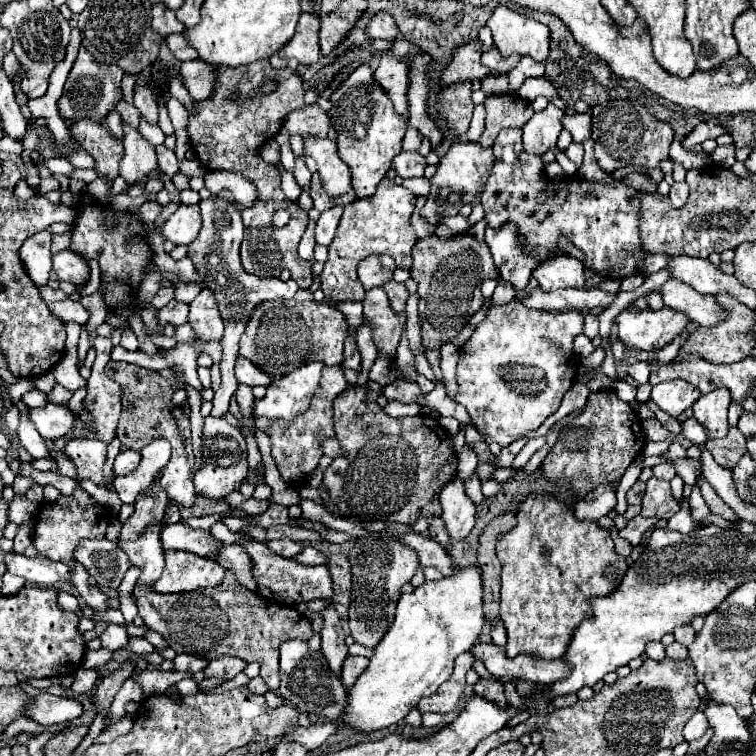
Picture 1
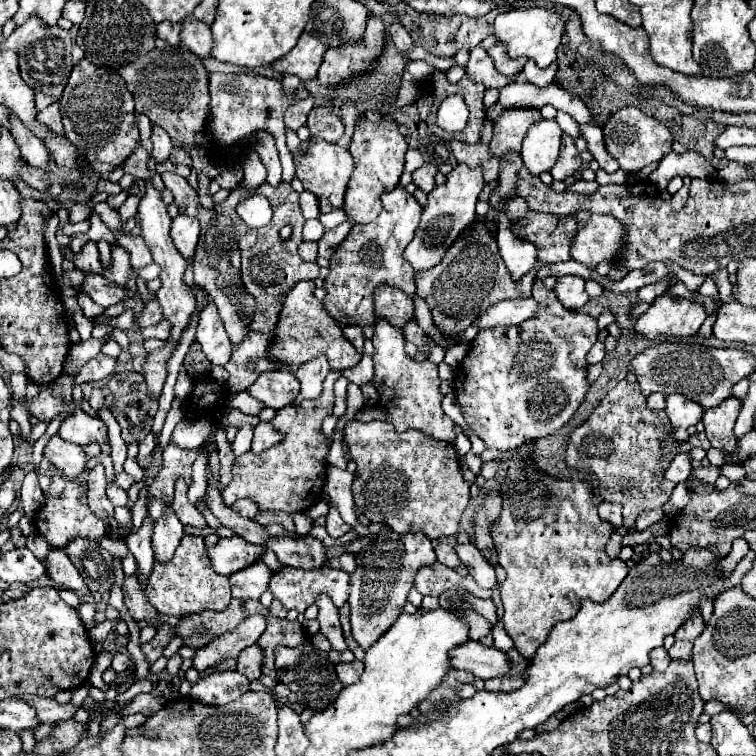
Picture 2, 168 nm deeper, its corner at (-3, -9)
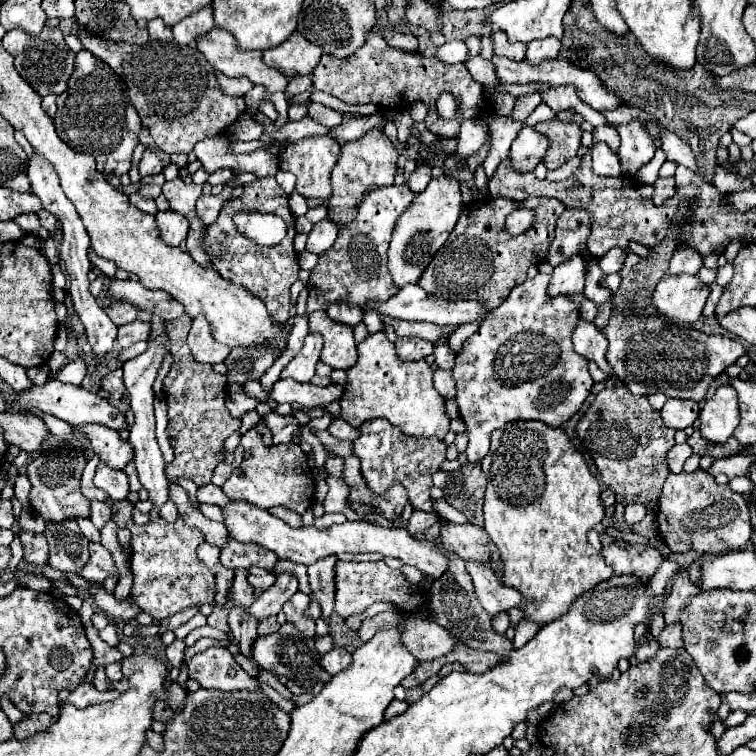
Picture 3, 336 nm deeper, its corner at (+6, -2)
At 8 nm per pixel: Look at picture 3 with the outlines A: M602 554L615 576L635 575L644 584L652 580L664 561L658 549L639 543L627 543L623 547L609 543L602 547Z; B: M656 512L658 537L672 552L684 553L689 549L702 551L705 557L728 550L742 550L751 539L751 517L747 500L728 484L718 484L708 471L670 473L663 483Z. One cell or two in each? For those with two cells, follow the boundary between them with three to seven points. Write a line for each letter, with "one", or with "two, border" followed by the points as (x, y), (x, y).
A: one
B: one

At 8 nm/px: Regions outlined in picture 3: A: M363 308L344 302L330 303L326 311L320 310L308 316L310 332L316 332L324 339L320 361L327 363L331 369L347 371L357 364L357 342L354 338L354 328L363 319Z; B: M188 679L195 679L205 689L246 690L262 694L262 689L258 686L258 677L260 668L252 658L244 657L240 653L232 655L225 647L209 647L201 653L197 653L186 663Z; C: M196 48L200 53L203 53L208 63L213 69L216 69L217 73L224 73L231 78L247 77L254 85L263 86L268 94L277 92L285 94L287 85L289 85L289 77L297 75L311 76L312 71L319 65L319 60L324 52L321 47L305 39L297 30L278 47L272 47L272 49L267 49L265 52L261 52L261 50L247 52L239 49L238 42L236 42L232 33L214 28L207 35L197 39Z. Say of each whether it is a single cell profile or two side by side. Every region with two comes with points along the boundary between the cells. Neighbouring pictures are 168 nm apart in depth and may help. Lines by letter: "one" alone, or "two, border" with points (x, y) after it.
A: two, border (325, 311), (334, 320), (342, 321), (353, 328)
B: two, border (233, 655), (232, 658), (255, 678)
C: two, border (263, 52), (262, 60), (267, 65), (277, 68), (287, 78)

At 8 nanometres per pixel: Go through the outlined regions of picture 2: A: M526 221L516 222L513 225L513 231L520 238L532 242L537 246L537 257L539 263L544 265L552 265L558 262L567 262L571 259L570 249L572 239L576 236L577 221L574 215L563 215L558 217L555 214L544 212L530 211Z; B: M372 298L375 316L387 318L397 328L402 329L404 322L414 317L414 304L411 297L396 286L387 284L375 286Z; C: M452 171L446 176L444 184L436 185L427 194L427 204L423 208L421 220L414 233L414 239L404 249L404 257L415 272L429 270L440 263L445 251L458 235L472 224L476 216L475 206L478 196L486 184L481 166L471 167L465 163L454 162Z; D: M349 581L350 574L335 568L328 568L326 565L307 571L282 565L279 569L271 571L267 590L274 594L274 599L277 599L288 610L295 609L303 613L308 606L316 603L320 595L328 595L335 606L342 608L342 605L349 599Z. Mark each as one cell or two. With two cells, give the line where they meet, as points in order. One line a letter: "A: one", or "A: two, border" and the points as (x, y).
A: one
B: one
C: one
D: one

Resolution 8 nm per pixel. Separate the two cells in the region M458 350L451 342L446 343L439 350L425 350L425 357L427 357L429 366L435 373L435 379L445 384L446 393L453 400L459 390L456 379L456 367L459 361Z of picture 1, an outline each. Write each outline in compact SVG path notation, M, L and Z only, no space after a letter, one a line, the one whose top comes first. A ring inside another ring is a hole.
M451 342L440 347L440 369L444 379L447 395L454 400L457 395L458 381L456 376L456 367L459 361L459 349Z
M426 349L425 350L425 357L427 357L429 366L432 368L433 373L435 373L435 379L441 381L444 384L444 379L440 369L440 350L432 350Z

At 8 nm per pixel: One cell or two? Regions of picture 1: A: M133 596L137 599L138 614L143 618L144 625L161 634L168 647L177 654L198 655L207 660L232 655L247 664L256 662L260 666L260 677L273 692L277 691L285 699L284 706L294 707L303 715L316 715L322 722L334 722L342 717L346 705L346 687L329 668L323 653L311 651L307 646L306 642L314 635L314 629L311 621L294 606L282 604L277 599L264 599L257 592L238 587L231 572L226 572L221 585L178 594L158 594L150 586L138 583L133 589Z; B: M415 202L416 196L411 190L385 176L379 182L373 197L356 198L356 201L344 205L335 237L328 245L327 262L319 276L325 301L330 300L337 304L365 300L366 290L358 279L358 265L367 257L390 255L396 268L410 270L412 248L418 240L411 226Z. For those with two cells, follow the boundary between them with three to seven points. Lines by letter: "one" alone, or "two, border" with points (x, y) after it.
A: two, border (306, 641), (295, 637), (285, 640), (278, 647), (280, 681), (277, 691)
B: one

